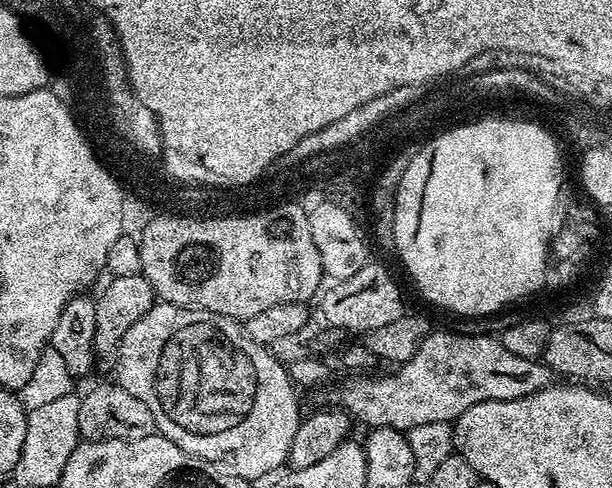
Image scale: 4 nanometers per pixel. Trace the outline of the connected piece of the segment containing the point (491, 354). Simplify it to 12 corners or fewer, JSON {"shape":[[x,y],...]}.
{"shape":[[432,329],[389,375],[344,377],[365,428],[455,424],[553,386],[495,334]]}

